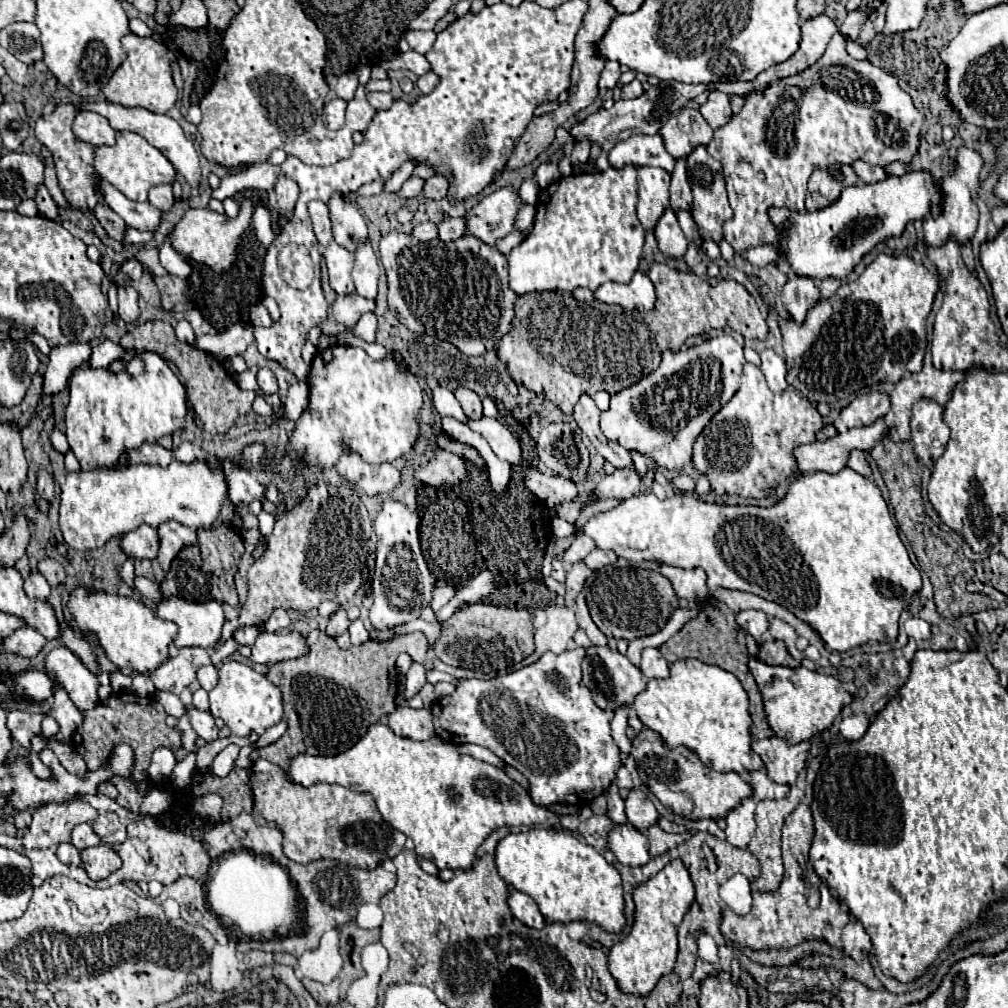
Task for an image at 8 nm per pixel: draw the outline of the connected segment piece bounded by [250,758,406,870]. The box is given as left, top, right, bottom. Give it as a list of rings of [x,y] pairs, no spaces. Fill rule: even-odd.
[[[262,758],[250,768],[250,786],[254,792],[254,808],[266,820],[276,822],[284,834],[284,854],[298,864],[330,858],[354,868],[374,870],[384,858],[394,858],[404,848],[406,836],[380,820],[376,802],[368,792],[354,792],[336,784],[304,788],[286,780],[280,766]]]

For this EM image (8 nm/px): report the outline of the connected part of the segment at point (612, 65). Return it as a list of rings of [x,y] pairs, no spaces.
[[[605,62],[605,67],[600,75],[598,86],[600,89],[613,89],[620,78],[620,64],[618,62]]]

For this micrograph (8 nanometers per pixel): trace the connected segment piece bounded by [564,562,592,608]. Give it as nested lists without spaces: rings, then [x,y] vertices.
[[[578,562],[574,566],[568,568],[568,574],[566,574],[566,596],[564,596],[564,606],[572,606],[576,596],[580,594],[586,578],[592,574],[590,568],[586,568],[584,562]]]

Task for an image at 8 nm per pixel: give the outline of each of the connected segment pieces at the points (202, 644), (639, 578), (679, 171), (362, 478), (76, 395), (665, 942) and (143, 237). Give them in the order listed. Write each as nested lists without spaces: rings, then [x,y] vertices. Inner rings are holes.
[[[172,596],[156,606],[156,614],[162,620],[172,620],[178,624],[180,632],[174,640],[178,648],[210,648],[220,640],[224,612],[216,600],[210,600],[208,604],[192,604]]]
[[[604,568],[596,574],[596,580],[590,584],[586,602],[594,624],[606,634],[624,640],[636,640],[642,636],[656,634],[664,628],[672,612],[678,608],[678,598],[668,578],[660,572],[642,570],[642,568]]]
[[[678,158],[678,164],[672,172],[672,186],[670,186],[670,206],[674,212],[680,212],[682,208],[690,208],[692,204],[692,192],[686,178],[686,158]]]
[[[358,454],[342,456],[336,470],[346,482],[358,486],[368,496],[390,494],[392,490],[396,490],[396,486],[400,484],[400,476],[402,476],[396,466],[366,464]]]
[[[146,352],[146,366],[140,376],[132,378],[126,372],[110,374],[106,368],[94,370],[90,366],[82,366],[74,370],[70,378],[70,402],[66,406],[66,438],[82,464],[82,470],[94,468],[120,468],[120,454],[124,448],[136,448],[144,442],[156,442],[164,434],[174,434],[186,426],[188,406],[186,406],[186,390],[178,376],[170,370],[170,366],[156,354]]]
[[[672,860],[664,870],[652,876],[648,882],[640,884],[634,890],[636,918],[630,934],[610,948],[608,970],[618,982],[618,988],[626,994],[648,996],[658,980],[672,972],[678,954],[678,926],[694,902],[694,884],[688,870],[682,866],[682,860]]]
[[[126,228],[126,234],[124,234],[124,240],[126,244],[146,244],[152,240],[152,232],[140,232],[140,230],[134,230],[134,228]]]

